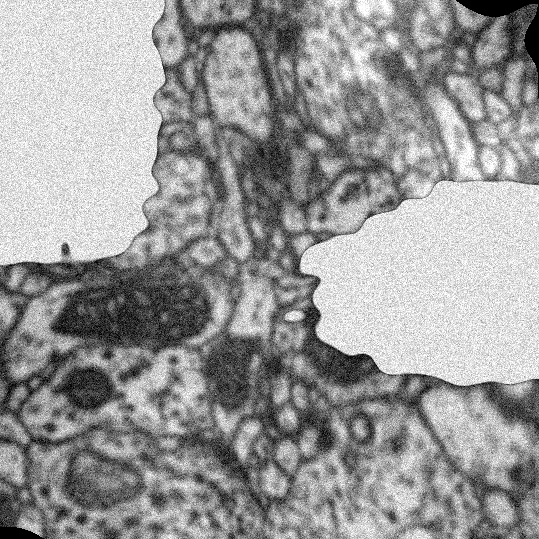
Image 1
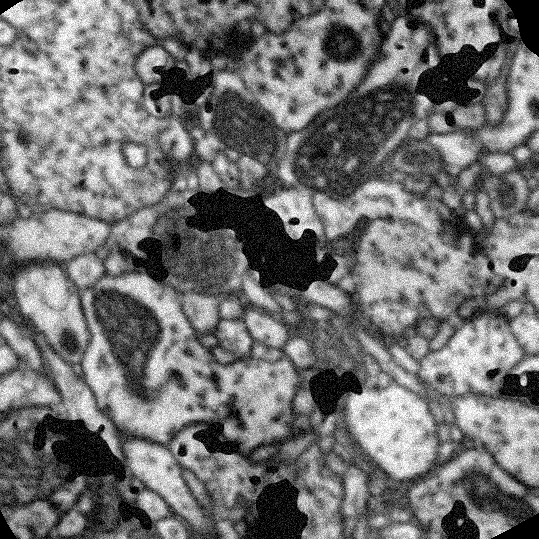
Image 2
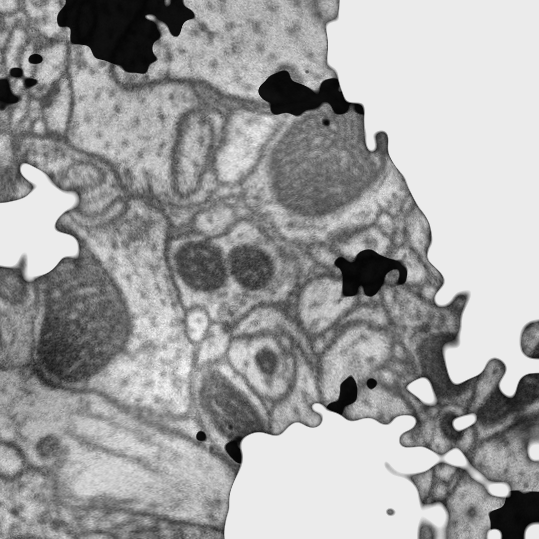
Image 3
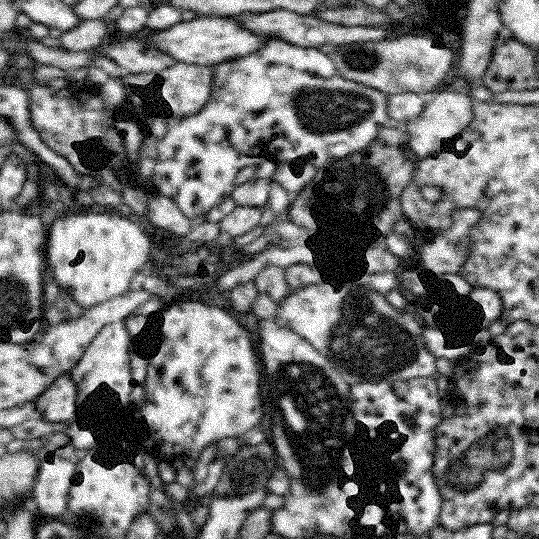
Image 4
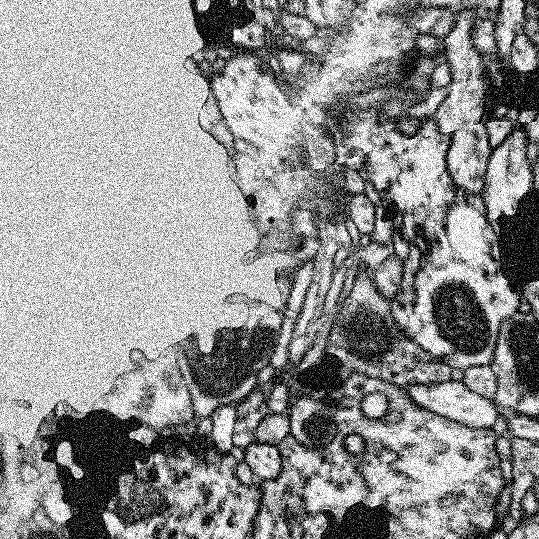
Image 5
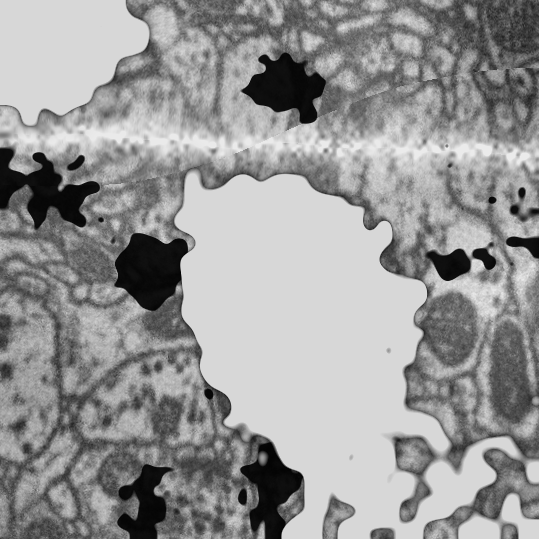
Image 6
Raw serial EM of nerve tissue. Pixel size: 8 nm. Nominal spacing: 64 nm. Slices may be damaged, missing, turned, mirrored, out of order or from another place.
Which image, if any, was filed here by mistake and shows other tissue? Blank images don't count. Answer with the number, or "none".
3

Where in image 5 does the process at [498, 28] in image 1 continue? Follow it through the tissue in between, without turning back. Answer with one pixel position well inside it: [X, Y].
[510, 20]

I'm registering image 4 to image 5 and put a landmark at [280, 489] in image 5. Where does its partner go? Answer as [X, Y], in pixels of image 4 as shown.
[514, 286]

